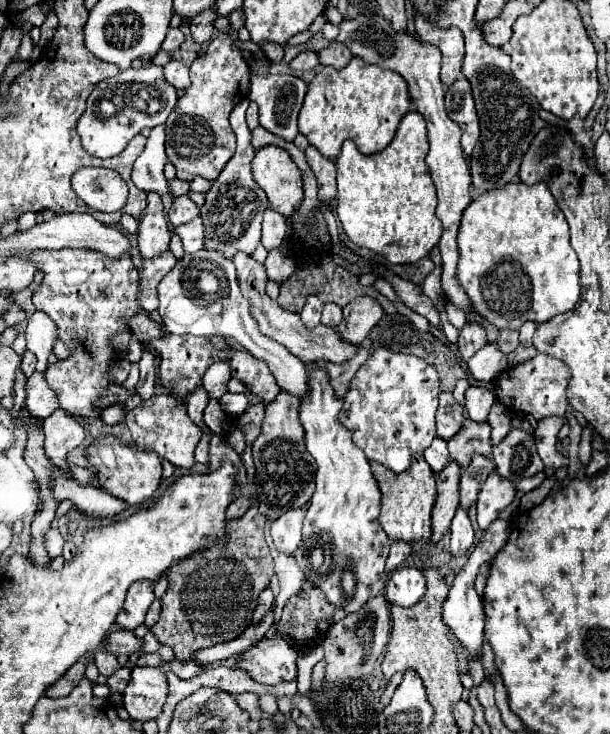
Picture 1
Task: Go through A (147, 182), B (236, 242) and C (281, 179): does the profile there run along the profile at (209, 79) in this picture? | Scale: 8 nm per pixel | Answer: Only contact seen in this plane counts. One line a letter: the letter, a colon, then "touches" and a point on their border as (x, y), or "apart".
A: touches (164, 143)
B: touches (234, 134)
C: apart

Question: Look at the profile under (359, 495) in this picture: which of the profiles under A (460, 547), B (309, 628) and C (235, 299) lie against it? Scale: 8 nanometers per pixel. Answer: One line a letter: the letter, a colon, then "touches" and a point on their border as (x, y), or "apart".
A: apart
B: touches (325, 596)
C: touches (306, 382)

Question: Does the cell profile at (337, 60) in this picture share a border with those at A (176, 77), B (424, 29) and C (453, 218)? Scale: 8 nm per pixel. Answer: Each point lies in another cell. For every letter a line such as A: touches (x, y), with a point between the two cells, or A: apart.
A: apart
B: apart
C: touches (346, 46)

